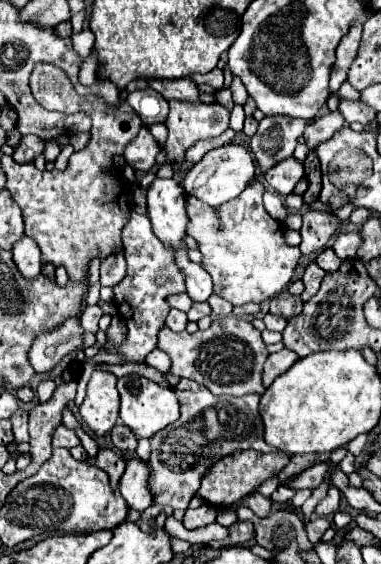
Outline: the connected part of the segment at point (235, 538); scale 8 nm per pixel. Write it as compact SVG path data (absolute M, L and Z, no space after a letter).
M235 522L233 526L229 526L231 536L227 542L219 544L219 546L239 546L239 544L247 544L253 538L253 524L251 522Z

